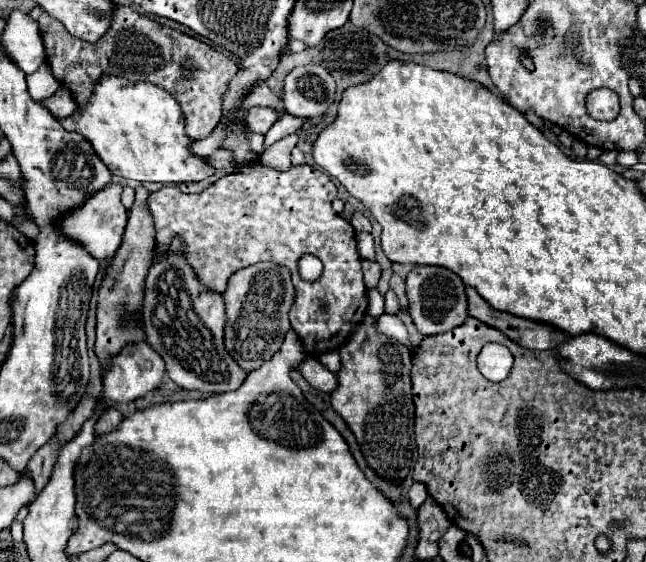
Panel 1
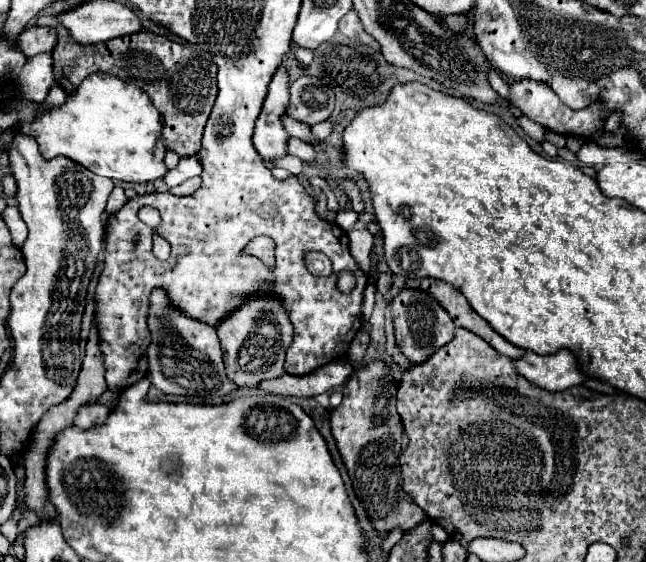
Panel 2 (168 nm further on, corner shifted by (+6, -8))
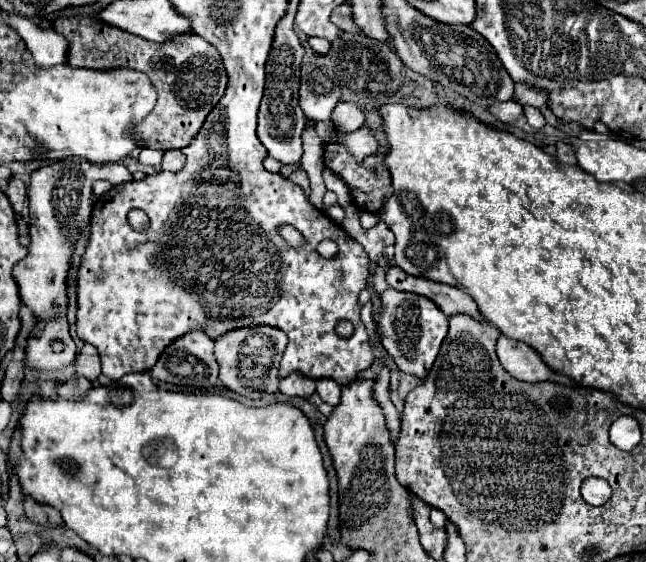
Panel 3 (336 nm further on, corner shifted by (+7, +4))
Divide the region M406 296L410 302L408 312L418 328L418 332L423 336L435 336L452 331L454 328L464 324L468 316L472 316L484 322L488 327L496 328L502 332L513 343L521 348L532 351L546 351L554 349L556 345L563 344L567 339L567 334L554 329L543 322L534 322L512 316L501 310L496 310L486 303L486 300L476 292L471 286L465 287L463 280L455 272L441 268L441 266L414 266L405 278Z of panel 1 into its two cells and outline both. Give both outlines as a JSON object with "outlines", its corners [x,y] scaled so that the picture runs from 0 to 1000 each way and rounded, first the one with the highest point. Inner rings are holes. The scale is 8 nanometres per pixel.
{"outlines":[[[[641,473],[627,502],[628,527],[635,537],[632,555],[655,600],[700,589],[724,566],[720,505],[704,484],[683,473]]],[[[729,509],[720,511],[720,518],[723,559],[738,566],[743,573],[749,573],[755,582],[768,584],[768,589],[777,591],[807,619],[824,625],[845,625],[858,621],[861,614],[872,612],[878,603],[878,594],[848,577],[793,562],[793,559],[762,548]]]]}

